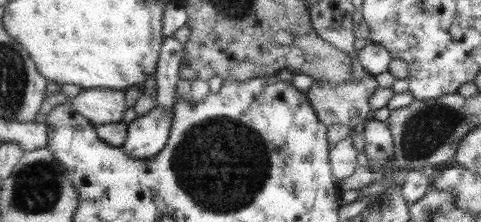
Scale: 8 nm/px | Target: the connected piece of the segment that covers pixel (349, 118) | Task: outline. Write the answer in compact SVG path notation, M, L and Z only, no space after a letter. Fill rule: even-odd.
M364 74L354 83L348 81L334 87L315 80L303 93L315 114L327 127L341 123L353 128L368 117L371 110L368 98L376 88L374 78Z

